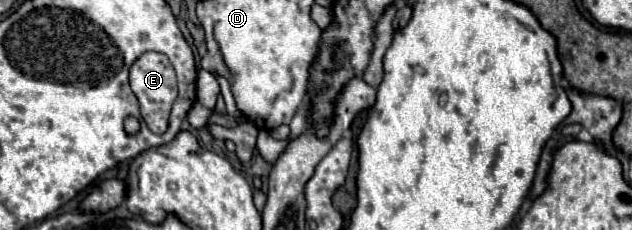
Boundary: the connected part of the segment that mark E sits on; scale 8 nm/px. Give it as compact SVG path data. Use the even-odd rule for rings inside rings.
M145 52L131 66L129 82L131 82L131 90L139 98L141 116L143 116L147 128L155 130L155 132L165 132L167 126L169 126L167 116L171 114L171 106L173 106L173 102L177 98L177 80L175 80L175 70L173 70L169 58L165 54L159 54L159 52ZM151 116L155 116L155 118L151 120Z

